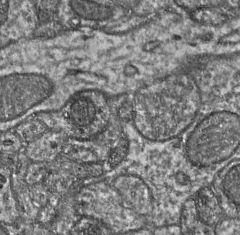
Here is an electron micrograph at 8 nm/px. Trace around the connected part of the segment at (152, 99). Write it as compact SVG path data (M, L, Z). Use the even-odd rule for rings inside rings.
M175 73L136 91L133 107L137 130L149 140L164 141L179 135L192 123L200 107L200 91L190 74Z

